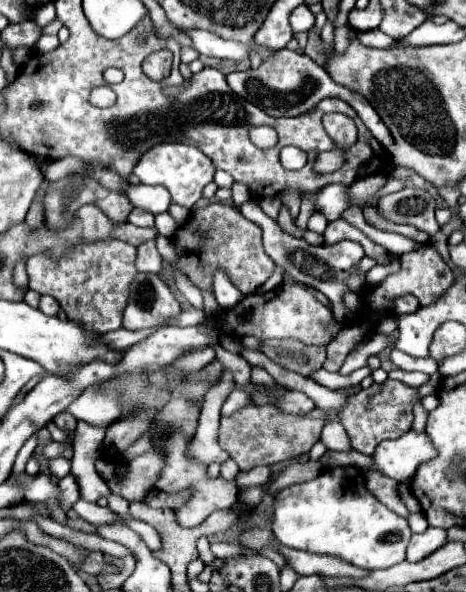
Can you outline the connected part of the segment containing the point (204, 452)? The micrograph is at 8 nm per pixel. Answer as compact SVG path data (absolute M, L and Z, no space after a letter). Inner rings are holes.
M224 371L222 385L210 391L210 397L206 397L206 405L198 419L198 431L192 443L188 445L186 457L200 465L210 463L224 463L228 459L228 453L220 449L218 443L218 430L220 426L220 407L230 391L230 385L234 383L232 373Z

